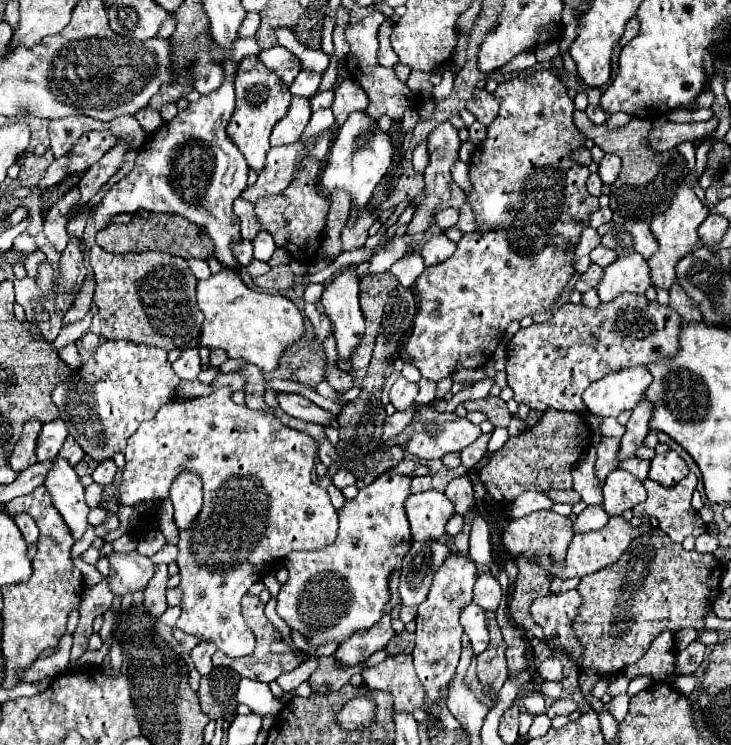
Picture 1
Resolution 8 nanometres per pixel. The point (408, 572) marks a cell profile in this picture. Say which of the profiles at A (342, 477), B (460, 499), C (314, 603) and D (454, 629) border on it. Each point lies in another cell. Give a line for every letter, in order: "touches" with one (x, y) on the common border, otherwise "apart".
A: apart
B: apart
C: touches (405, 555)
D: touches (434, 578)

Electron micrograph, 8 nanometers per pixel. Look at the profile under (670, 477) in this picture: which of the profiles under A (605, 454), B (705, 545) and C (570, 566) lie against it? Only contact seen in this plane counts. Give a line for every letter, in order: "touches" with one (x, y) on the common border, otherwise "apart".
A: apart
B: apart
C: apart

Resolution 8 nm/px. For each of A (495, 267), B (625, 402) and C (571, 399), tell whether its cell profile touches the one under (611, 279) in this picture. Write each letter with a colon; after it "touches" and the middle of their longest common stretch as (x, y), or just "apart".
A: apart
B: apart
C: touches (621, 293)

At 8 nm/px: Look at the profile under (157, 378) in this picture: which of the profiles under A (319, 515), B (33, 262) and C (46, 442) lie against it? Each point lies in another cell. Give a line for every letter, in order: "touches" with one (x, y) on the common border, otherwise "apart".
A: touches (145, 421)
B: apart
C: touches (65, 425)

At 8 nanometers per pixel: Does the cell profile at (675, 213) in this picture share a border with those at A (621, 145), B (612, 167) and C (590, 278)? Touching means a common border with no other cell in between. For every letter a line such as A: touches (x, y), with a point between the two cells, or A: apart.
A: touches (671, 199)
B: apart
C: apart

